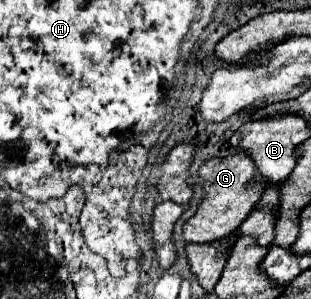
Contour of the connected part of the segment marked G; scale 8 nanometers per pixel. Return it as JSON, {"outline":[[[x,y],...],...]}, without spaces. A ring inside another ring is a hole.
{"outline":[[[237,152],[235,156],[227,156],[227,158],[213,158],[209,162],[205,162],[199,170],[201,180],[205,184],[207,190],[207,198],[201,202],[199,212],[185,222],[183,226],[183,236],[187,242],[213,242],[219,238],[225,238],[233,232],[233,228],[237,228],[237,224],[241,224],[241,220],[245,220],[245,216],[249,216],[249,208],[253,208],[253,204],[257,204],[257,200],[261,200],[261,192],[273,184],[265,184],[265,180],[261,180],[261,176],[257,176],[257,168],[253,168],[253,160],[249,160],[249,156],[245,156],[245,152]],[[249,180],[257,180],[257,184],[253,184],[253,188],[249,188]]]}

